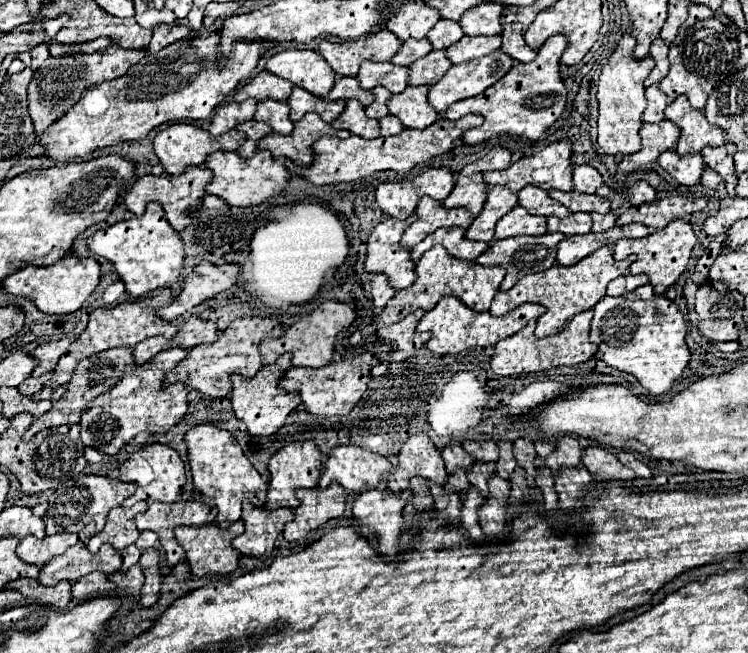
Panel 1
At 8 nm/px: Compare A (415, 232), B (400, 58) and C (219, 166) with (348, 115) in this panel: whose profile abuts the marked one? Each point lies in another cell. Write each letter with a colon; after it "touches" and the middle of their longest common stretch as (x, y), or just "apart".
A: apart
B: apart
C: apart

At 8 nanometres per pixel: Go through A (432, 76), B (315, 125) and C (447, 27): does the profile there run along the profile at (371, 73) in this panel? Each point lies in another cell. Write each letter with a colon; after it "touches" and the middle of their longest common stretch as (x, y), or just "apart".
A: touches (408, 76)
B: apart
C: apart

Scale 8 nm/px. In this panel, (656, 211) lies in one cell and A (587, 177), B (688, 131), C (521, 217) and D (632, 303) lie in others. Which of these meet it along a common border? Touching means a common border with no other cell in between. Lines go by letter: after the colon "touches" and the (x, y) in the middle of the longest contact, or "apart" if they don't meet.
A: apart
B: apart
C: apart
D: apart

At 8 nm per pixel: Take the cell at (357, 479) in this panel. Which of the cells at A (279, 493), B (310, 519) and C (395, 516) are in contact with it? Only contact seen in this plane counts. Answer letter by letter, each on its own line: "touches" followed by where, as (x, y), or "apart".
A: touches (321, 471)
B: touches (335, 482)
C: touches (367, 489)

